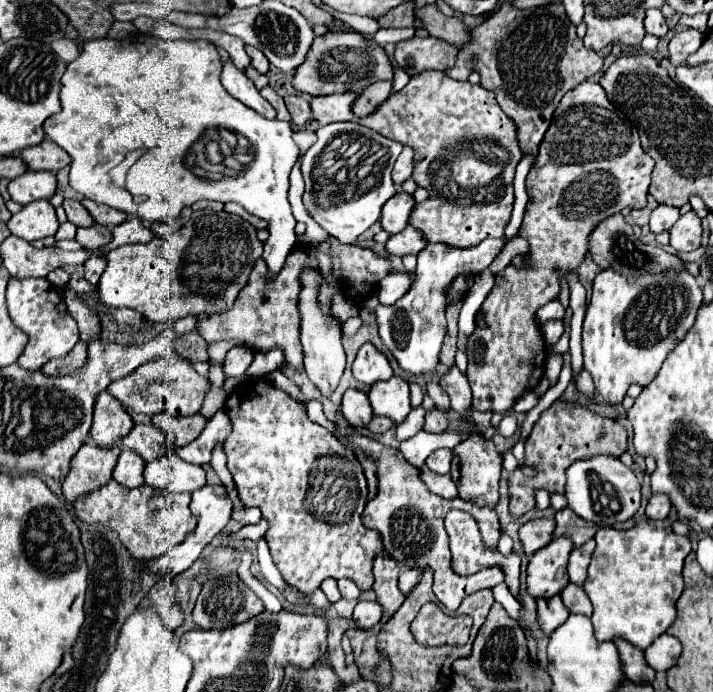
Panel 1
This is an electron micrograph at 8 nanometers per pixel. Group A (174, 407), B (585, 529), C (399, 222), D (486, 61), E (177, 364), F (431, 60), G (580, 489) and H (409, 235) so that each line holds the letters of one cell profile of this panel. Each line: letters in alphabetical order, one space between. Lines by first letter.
A E
B
C
D
F
G
H

